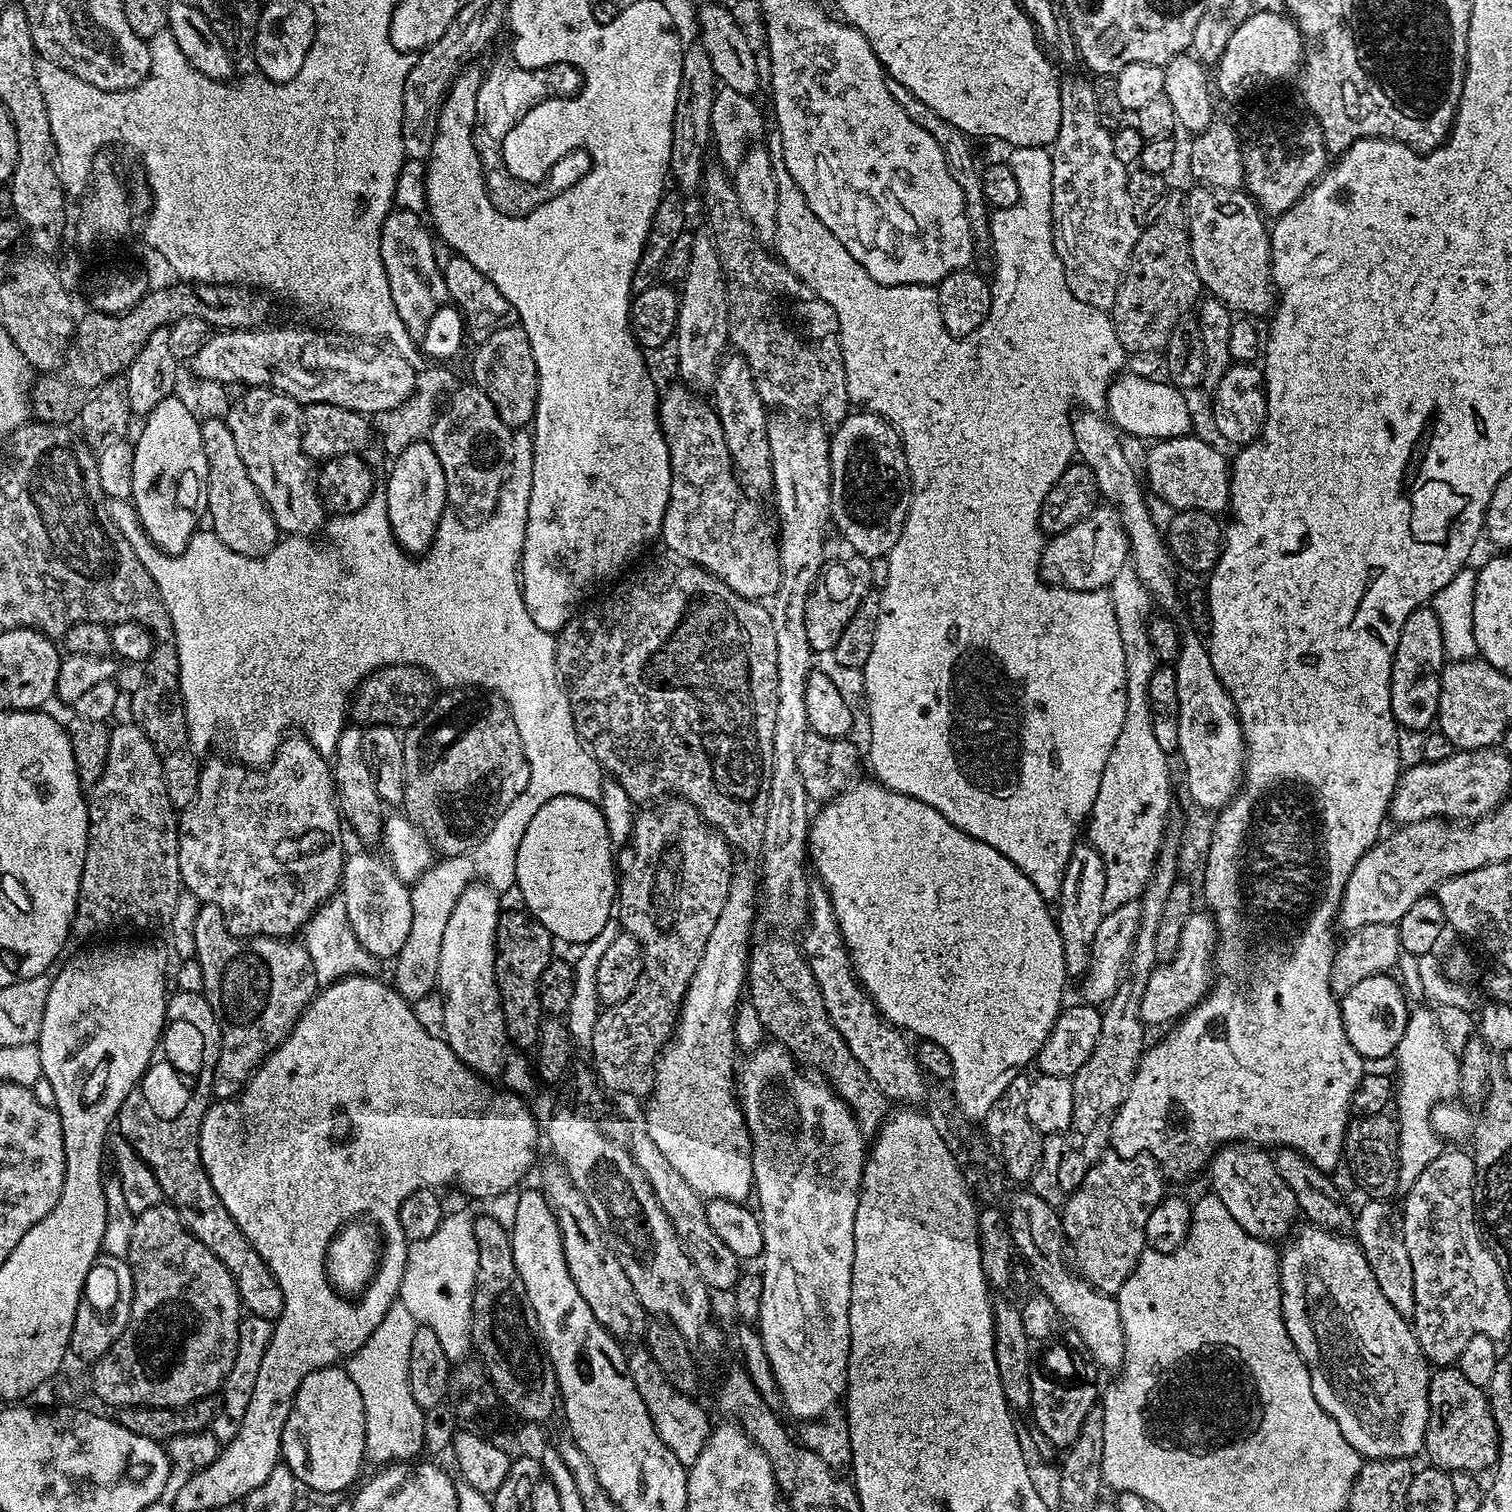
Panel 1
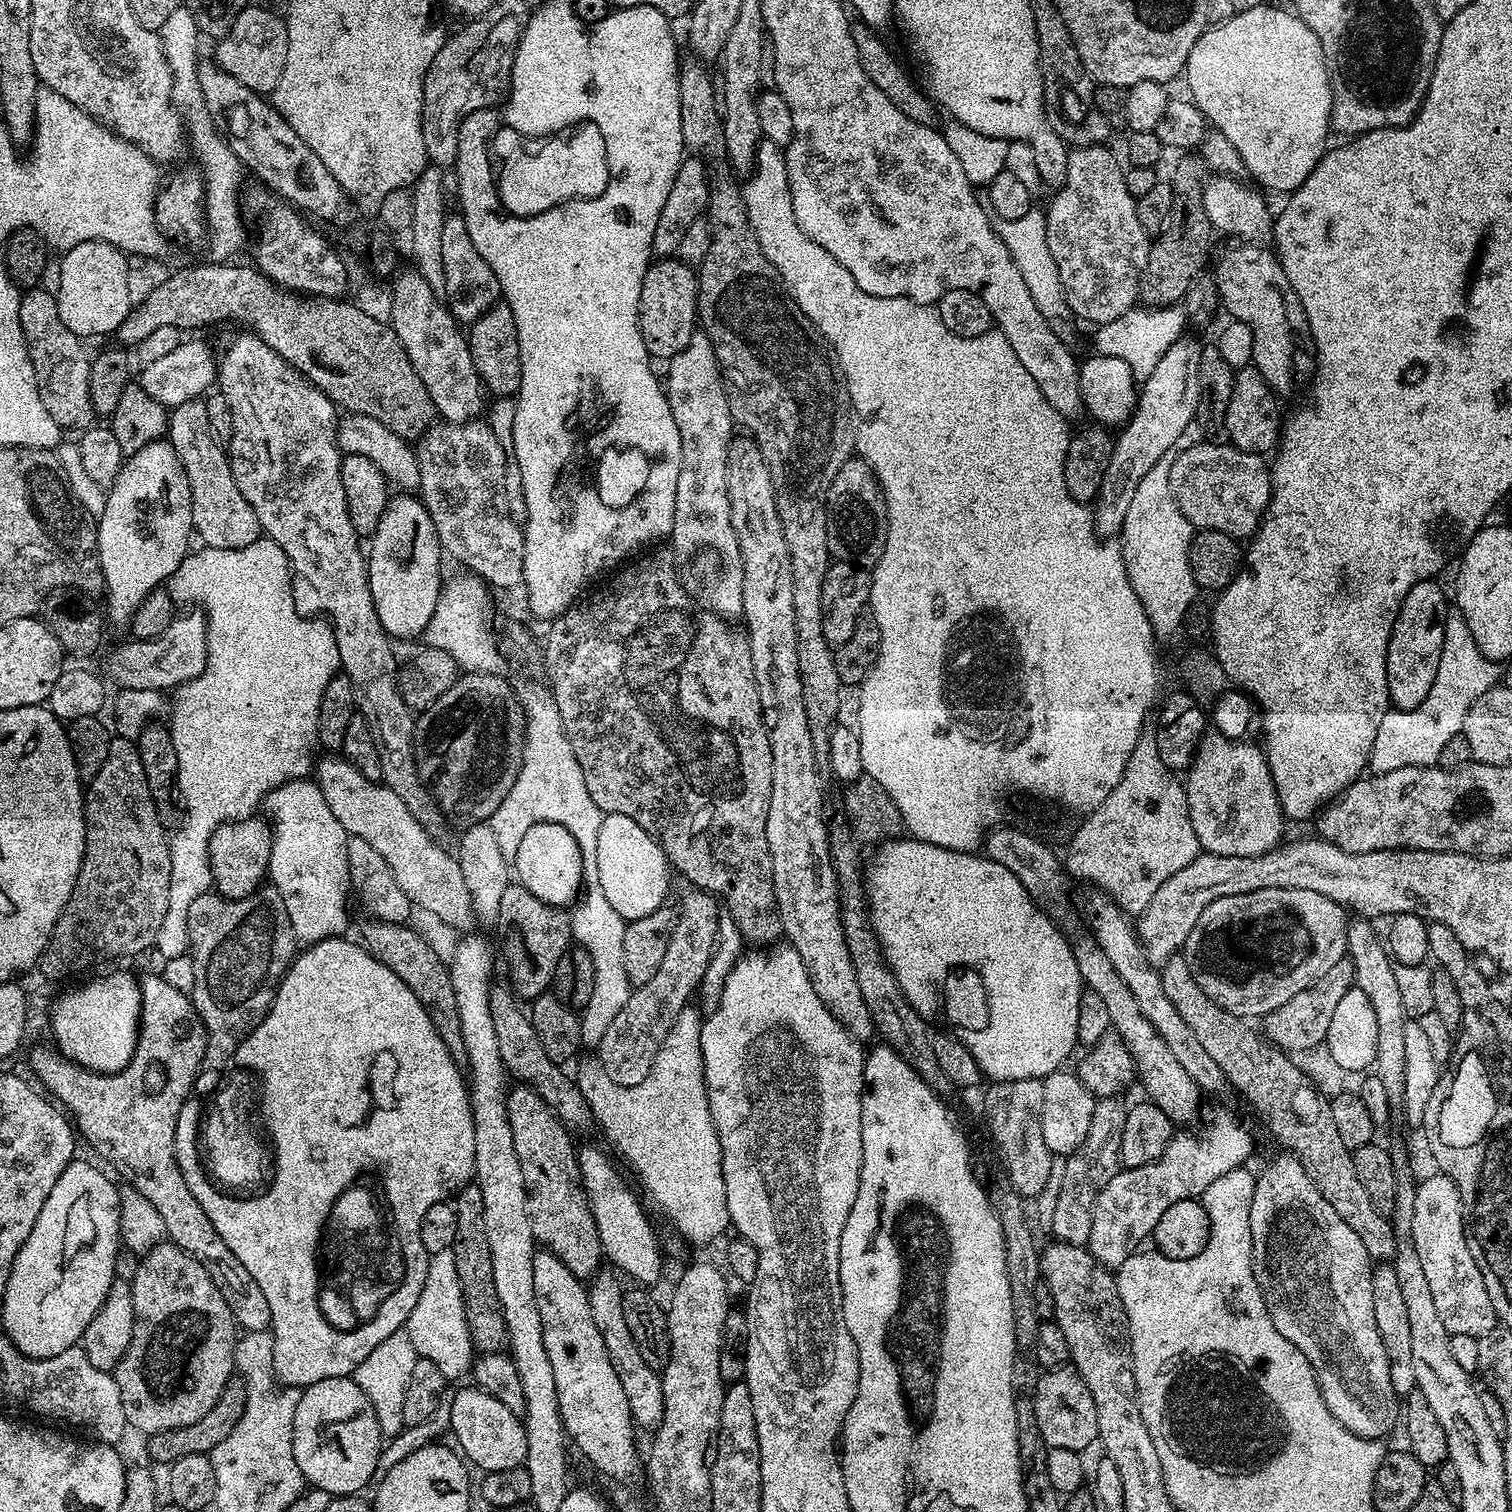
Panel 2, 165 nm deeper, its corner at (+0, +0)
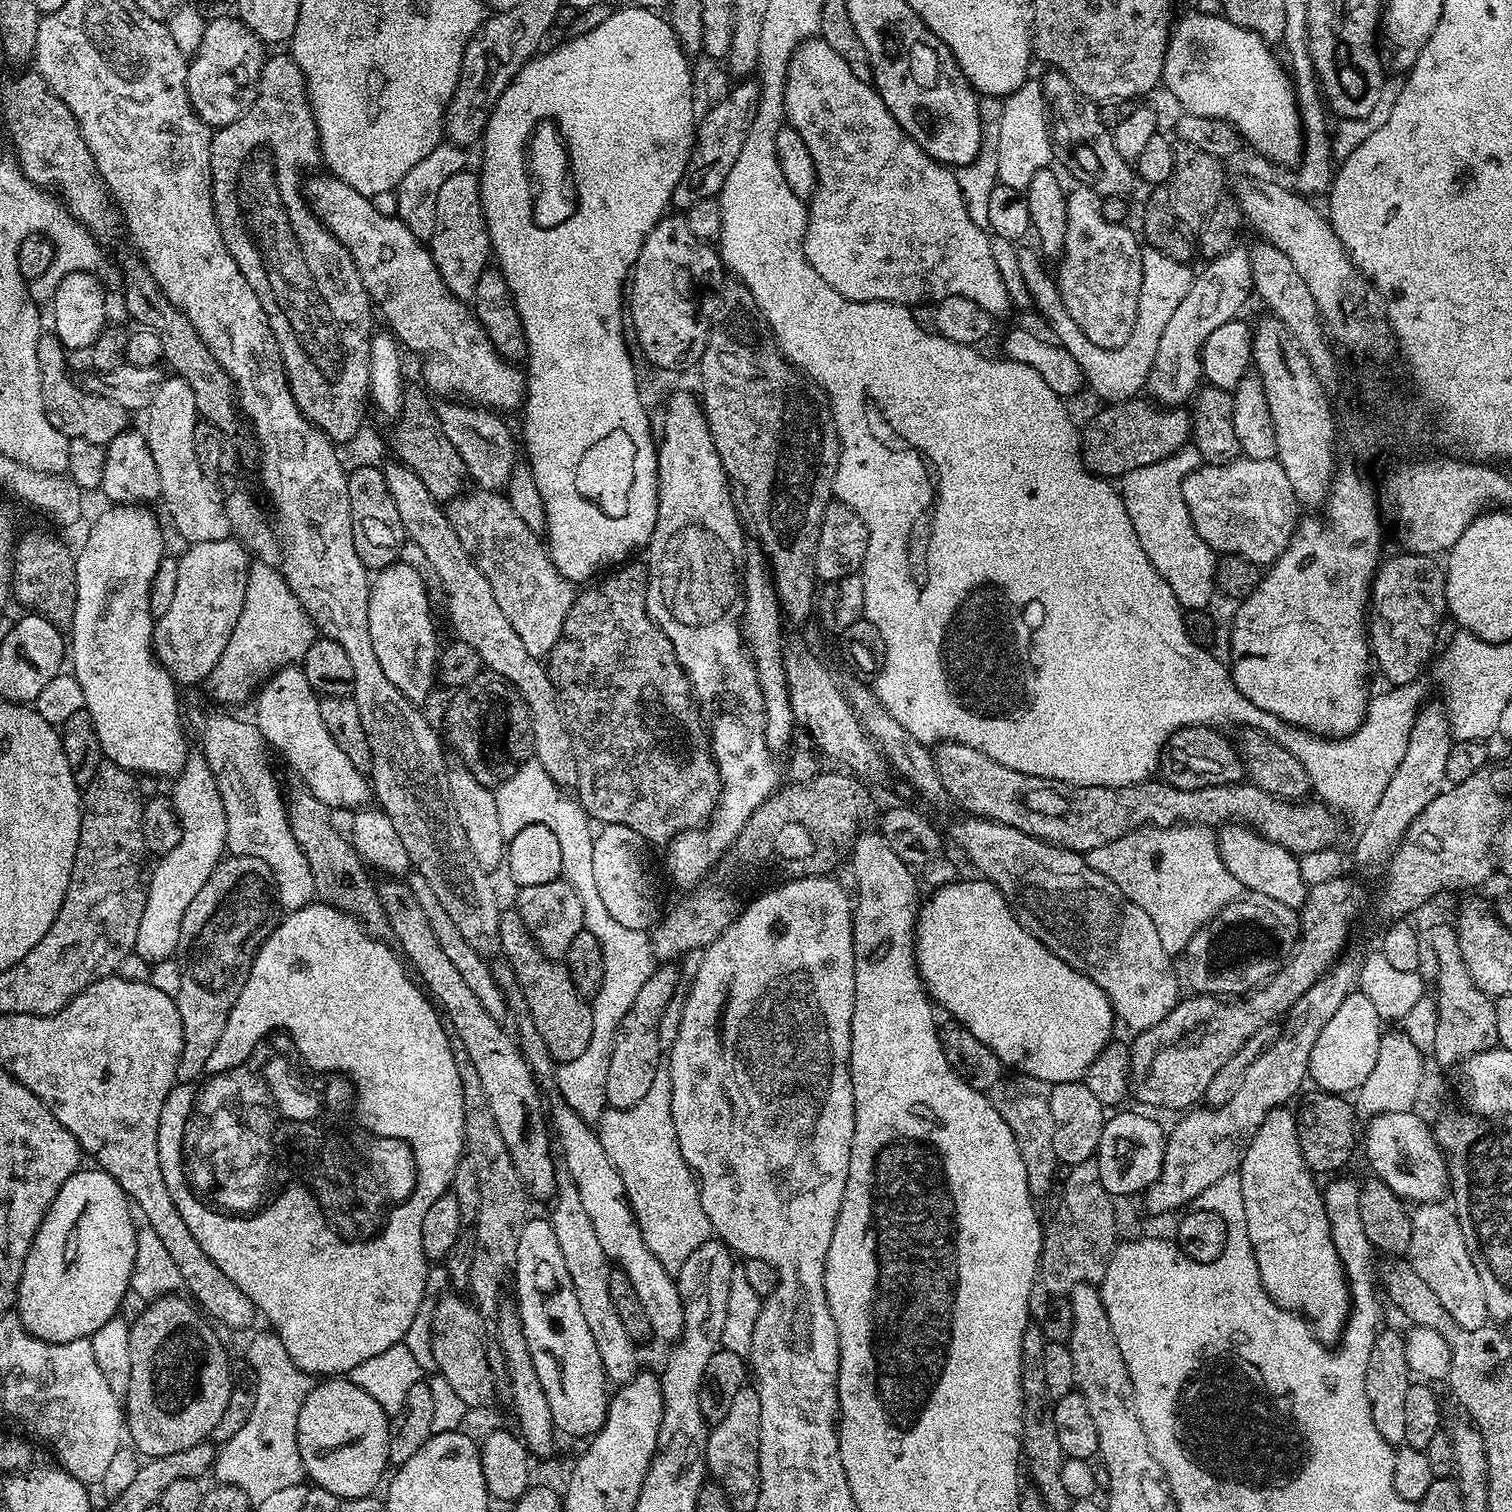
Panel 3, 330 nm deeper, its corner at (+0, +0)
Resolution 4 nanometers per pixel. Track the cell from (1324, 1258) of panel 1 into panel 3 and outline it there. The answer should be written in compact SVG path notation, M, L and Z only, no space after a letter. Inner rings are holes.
M1283 1107L1268 1112L1243 1154L1238 1171L1242 1180L1246 1229L1250 1234L1254 1262L1258 1262L1258 1274L1266 1294L1278 1307L1304 1317L1311 1324L1316 1339L1332 1346L1344 1335L1348 1313L1352 1310L1352 1293L1344 1274L1344 1264L1332 1238L1332 1227L1324 1209L1324 1196L1316 1185L1317 1177L1301 1153L1297 1117L1289 1110Z

